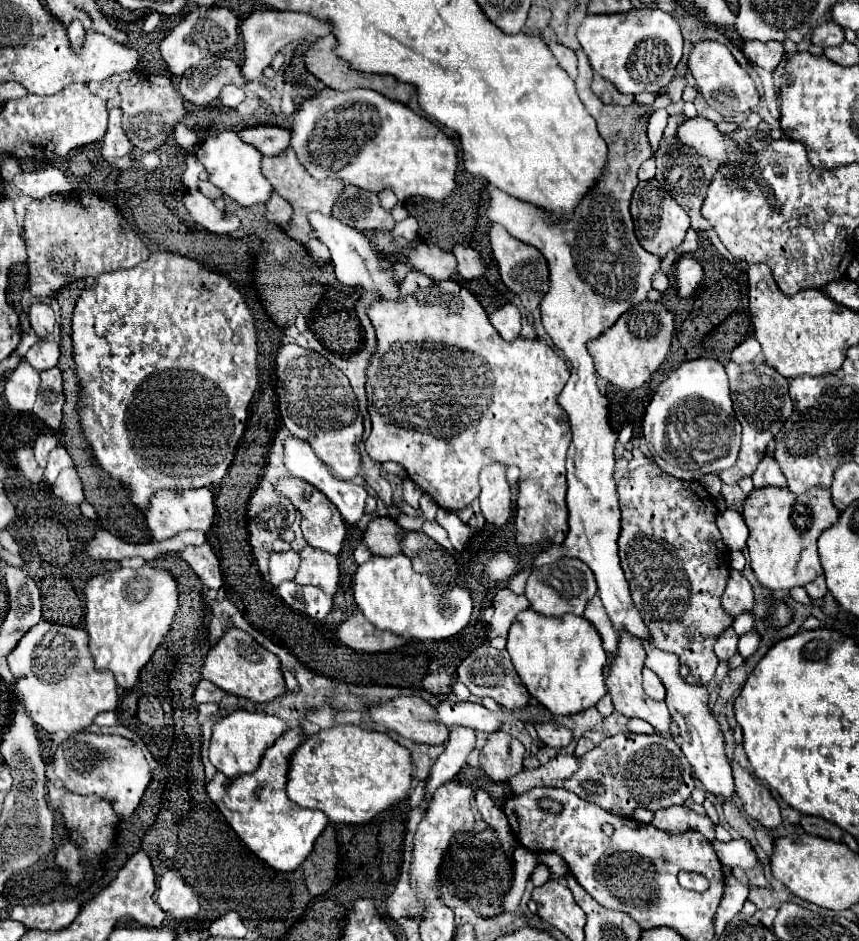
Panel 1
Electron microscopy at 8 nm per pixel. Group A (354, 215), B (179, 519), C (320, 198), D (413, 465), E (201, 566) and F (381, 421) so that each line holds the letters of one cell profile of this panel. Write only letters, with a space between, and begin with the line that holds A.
A
B
C
D F
E

